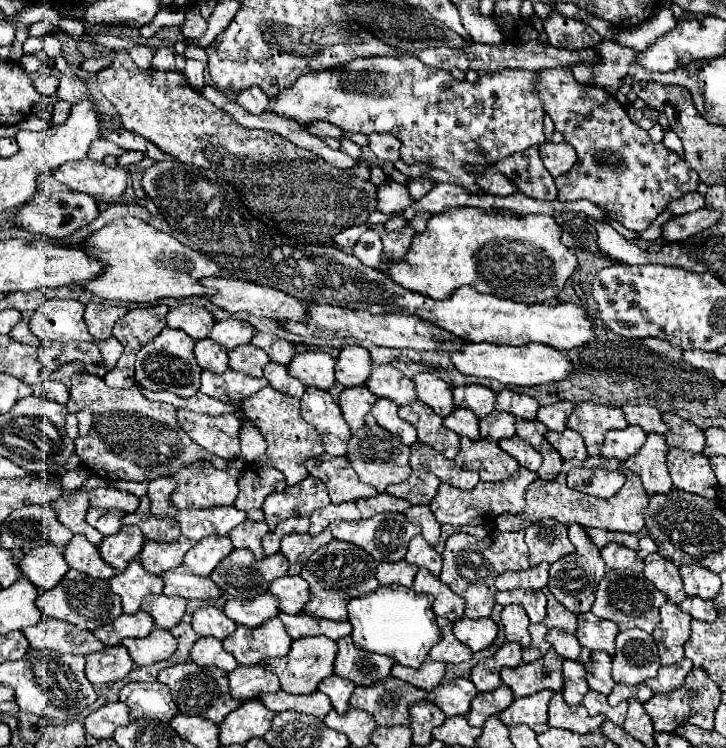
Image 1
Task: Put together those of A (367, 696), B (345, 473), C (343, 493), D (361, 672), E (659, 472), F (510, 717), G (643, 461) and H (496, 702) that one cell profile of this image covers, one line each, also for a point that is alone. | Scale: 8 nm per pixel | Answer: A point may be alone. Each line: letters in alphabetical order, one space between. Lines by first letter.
A
B C
D
E G
F
H

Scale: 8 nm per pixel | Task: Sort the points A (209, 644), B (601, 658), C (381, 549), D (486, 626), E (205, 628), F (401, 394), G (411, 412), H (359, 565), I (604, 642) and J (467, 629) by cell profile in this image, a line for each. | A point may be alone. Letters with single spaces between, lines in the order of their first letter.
A
B
C
D J
E
F
G
H
I

